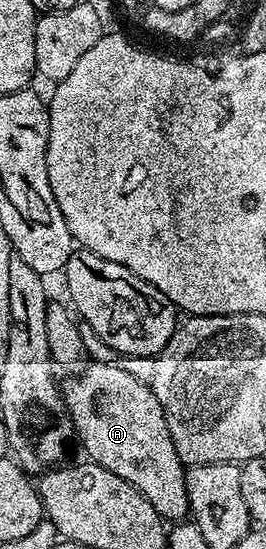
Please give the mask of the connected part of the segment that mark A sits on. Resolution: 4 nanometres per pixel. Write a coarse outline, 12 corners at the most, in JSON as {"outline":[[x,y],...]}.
{"outline":[[83,365],[65,399],[94,465],[162,519],[191,513],[187,467],[147,383]]}

